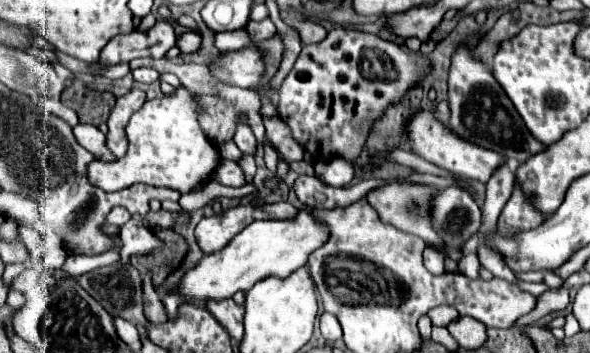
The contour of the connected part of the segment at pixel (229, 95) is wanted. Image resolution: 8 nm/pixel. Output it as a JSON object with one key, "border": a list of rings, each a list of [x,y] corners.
{"border":[[[161,58],[161,60],[151,60],[149,66],[155,68],[159,74],[161,74],[161,72],[173,72],[173,74],[181,80],[183,86],[187,86],[189,90],[193,90],[193,92],[199,94],[199,104],[201,104],[201,110],[205,112],[205,114],[201,114],[199,120],[201,120],[201,126],[203,126],[205,134],[207,134],[215,144],[225,144],[225,142],[229,142],[229,140],[235,136],[235,130],[237,130],[237,126],[239,126],[241,122],[247,124],[247,126],[253,130],[253,134],[255,134],[255,138],[259,140],[259,144],[271,144],[269,138],[265,136],[263,118],[259,116],[259,106],[261,106],[261,104],[259,104],[257,92],[253,92],[253,90],[243,90],[243,88],[233,88],[233,86],[225,86],[225,84],[217,82],[217,80],[209,74],[207,66],[203,66],[203,64],[173,64],[173,62],[169,62],[167,58]]]}

